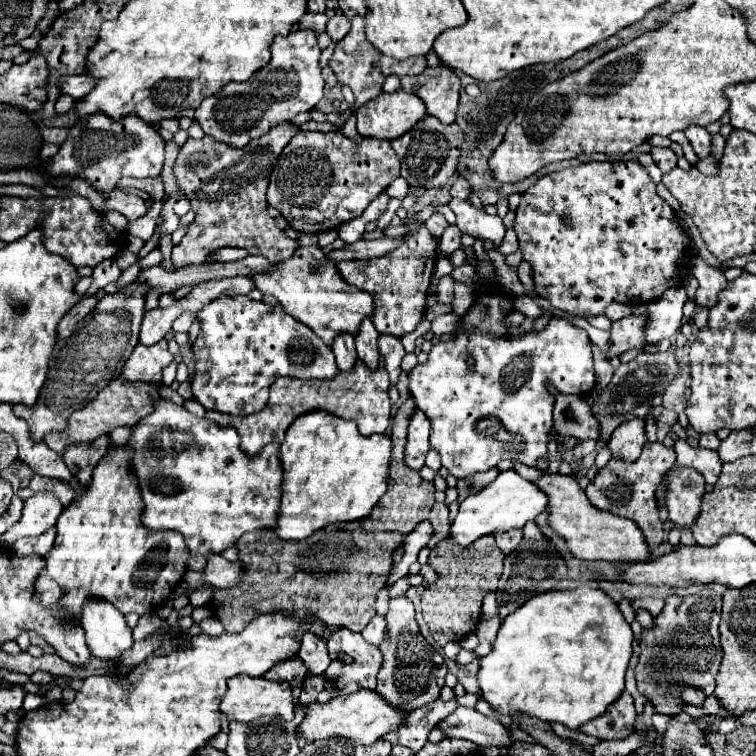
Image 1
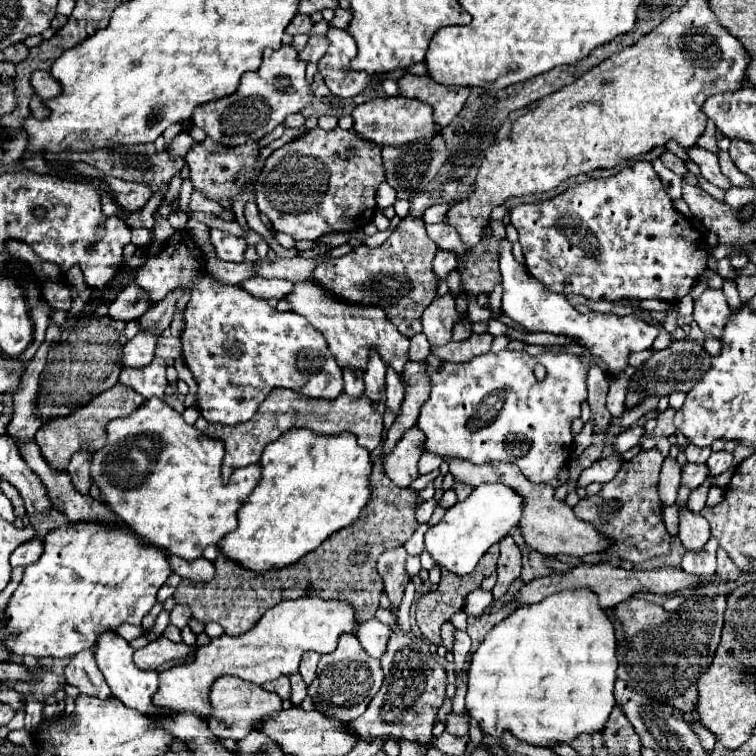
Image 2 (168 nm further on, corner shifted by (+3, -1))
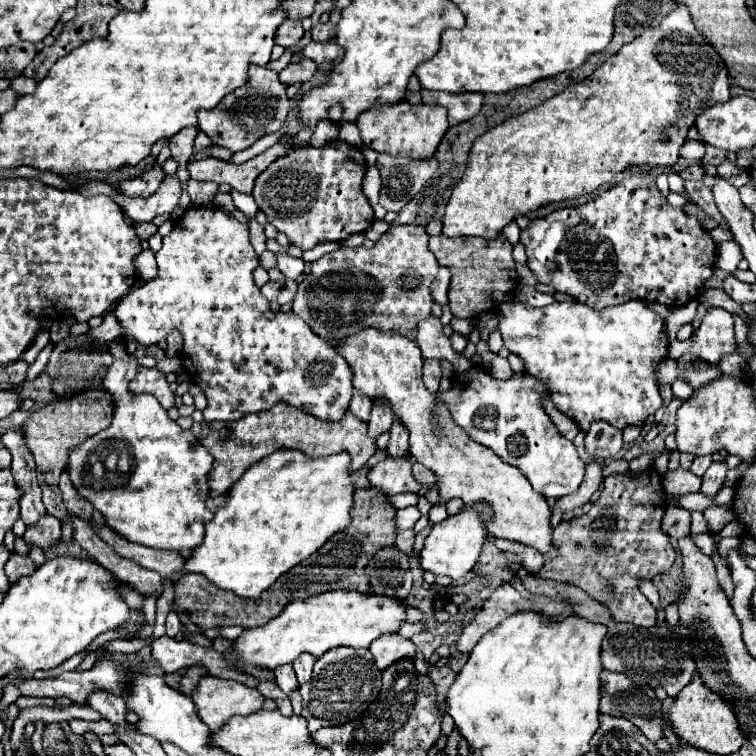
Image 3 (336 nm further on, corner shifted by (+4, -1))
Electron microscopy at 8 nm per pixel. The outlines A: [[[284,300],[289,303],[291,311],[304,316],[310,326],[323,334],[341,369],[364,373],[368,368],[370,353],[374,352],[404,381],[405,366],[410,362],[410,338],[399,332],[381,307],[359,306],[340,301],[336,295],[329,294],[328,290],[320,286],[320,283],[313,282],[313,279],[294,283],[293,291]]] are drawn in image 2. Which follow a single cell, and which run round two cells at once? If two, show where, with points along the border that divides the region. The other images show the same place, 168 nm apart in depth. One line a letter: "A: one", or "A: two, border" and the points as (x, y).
A: one

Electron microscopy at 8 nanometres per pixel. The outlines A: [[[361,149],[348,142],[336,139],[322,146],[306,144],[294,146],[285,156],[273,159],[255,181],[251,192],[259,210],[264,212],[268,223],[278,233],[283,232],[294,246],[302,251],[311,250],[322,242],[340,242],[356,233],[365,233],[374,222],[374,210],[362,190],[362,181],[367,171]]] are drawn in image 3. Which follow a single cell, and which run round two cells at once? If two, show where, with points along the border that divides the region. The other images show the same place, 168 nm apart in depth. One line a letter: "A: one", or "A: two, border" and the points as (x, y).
A: one

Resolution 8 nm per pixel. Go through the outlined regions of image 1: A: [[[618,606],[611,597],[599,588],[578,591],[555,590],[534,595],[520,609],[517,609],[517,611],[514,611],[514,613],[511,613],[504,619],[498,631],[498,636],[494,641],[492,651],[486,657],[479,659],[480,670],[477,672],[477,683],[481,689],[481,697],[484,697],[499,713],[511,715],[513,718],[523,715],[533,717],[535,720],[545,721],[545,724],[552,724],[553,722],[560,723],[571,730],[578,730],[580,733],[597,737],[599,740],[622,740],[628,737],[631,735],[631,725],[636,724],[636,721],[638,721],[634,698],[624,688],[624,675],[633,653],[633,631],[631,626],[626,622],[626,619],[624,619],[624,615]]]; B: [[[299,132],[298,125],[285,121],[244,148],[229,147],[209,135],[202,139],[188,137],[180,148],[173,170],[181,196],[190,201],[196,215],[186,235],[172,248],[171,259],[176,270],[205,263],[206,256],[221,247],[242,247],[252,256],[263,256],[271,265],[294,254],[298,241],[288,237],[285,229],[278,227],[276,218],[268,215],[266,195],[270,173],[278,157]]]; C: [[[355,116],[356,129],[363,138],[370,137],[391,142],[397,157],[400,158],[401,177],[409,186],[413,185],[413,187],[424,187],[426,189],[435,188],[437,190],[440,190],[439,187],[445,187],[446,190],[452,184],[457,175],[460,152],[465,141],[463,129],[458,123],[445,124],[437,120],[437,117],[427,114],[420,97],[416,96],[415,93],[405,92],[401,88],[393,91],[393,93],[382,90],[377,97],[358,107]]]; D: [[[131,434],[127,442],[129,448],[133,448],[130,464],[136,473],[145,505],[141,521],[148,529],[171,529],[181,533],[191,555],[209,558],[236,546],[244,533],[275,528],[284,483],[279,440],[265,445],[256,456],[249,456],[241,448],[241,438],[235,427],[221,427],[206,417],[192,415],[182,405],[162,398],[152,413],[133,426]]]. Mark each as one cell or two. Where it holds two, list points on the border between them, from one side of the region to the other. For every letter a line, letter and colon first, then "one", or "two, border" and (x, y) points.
A: two, border (624, 689), (619, 697), (600, 716), (590, 719), (576, 729)
B: one
C: two, border (427, 114), (408, 129), (391, 142)
D: one

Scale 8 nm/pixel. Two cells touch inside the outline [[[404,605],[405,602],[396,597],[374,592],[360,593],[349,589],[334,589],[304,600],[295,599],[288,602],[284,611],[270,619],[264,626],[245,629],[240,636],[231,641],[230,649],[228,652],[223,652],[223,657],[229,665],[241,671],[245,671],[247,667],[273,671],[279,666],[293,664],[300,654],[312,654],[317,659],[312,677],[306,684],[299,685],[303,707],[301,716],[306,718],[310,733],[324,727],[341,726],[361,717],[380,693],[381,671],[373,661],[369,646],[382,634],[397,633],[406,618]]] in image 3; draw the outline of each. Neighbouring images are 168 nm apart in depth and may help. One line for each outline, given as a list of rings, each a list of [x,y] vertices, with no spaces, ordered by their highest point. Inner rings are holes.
[[[334,589],[304,600],[295,599],[264,626],[245,629],[231,641],[230,649],[223,652],[223,657],[229,665],[241,671],[247,667],[273,671],[279,666],[293,664],[303,653],[312,654],[317,659],[339,646],[369,649],[372,641],[382,634],[397,633],[406,618],[404,605],[405,602],[396,597],[349,589]]]
[[[339,646],[335,649],[330,649],[327,653],[322,654],[320,658],[317,658],[310,681],[306,682],[306,684],[299,685],[303,707],[301,716],[306,718],[310,733],[314,733],[324,727],[347,724],[347,722],[361,717],[361,715],[367,711],[371,702],[374,701],[377,694],[380,693],[381,687],[381,671],[378,670],[373,661],[370,649],[350,648],[349,646]]]

